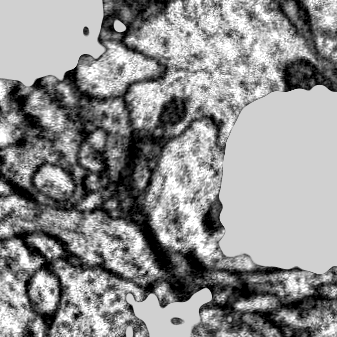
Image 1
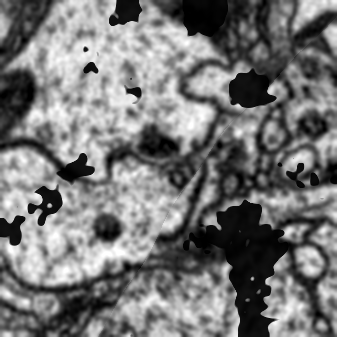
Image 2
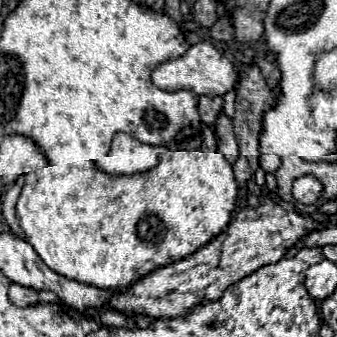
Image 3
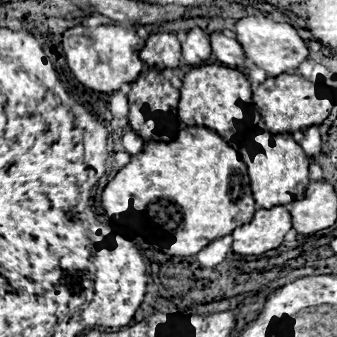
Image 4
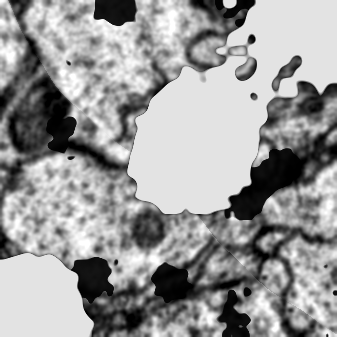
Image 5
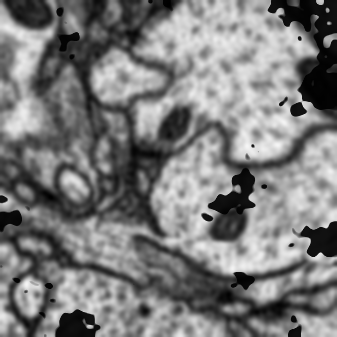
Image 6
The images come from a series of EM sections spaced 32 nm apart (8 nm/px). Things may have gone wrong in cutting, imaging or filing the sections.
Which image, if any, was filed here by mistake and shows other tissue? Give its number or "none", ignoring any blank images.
4

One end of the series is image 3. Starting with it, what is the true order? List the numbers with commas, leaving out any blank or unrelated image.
3, 6, 1, 5, 2

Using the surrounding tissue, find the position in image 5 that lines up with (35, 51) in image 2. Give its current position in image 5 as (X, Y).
(35, 20)

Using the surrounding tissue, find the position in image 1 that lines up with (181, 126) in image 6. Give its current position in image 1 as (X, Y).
(180, 111)

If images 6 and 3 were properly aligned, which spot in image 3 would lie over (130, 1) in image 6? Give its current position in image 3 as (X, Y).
(187, 0)

